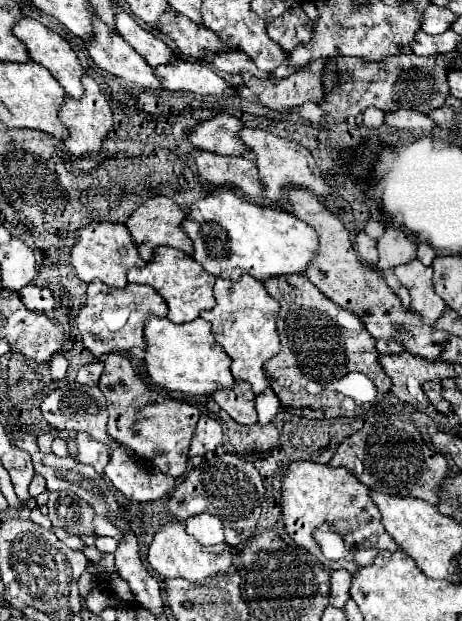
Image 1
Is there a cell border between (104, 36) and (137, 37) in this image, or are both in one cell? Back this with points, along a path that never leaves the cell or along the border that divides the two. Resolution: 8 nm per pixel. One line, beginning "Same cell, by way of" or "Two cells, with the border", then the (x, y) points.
Two cells, with the border (116, 30), (141, 54), (142, 59), (145, 59), (146, 63), (154, 69)

